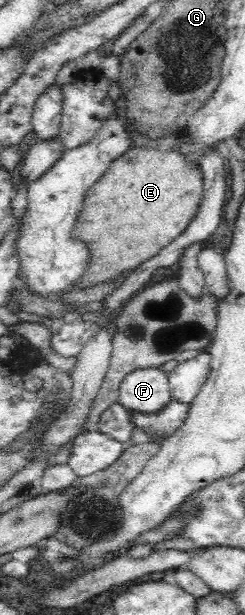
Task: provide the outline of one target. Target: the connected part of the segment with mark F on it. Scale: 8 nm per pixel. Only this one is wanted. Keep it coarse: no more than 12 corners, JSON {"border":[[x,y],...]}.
{"border":[[138,368],[120,384],[130,412],[156,412],[171,398],[168,372]]}

